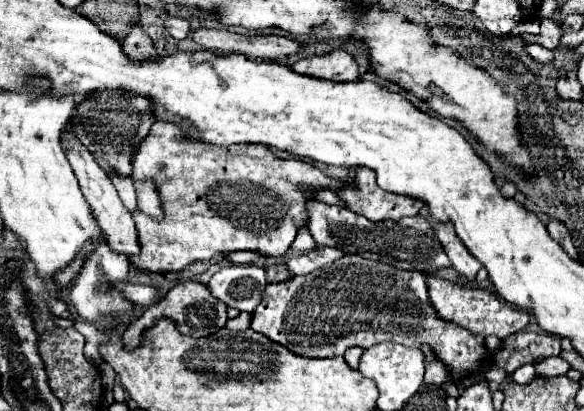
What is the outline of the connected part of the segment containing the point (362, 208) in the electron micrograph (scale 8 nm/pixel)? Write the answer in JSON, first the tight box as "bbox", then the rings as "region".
{"bbox":[332,167,424,221],"region":[[[356,167],[354,177],[348,181],[350,187],[332,189],[340,201],[354,213],[368,217],[370,221],[384,219],[402,219],[408,215],[416,215],[424,203],[412,197],[402,197],[396,193],[386,193],[376,183],[376,173],[366,167]]]}

